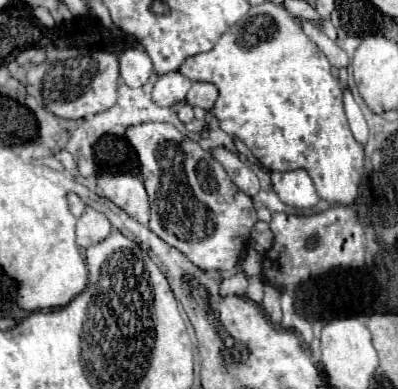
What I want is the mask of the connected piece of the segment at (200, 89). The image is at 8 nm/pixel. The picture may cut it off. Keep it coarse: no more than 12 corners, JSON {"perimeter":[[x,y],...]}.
{"perimeter":[[195,81],[187,103],[211,111],[219,91],[213,83]]}

